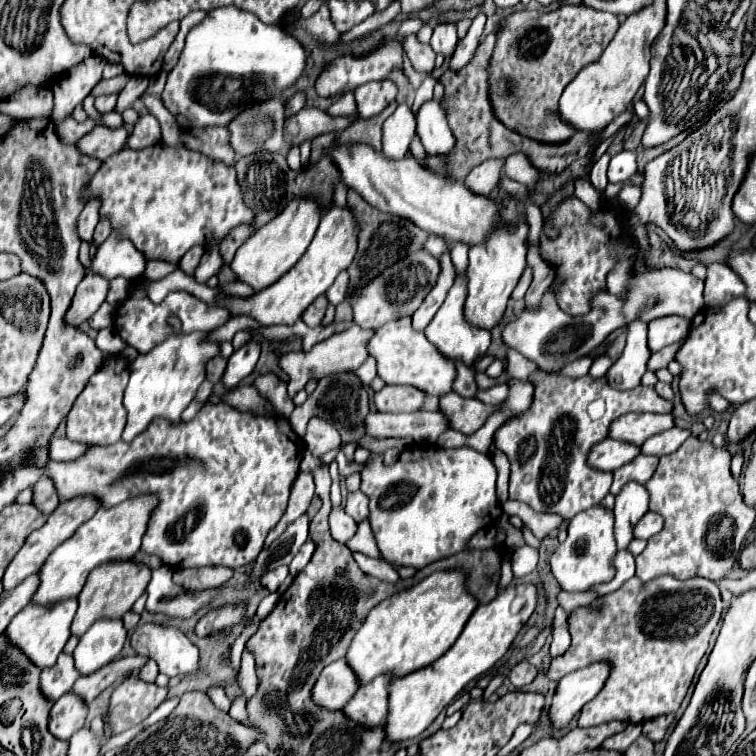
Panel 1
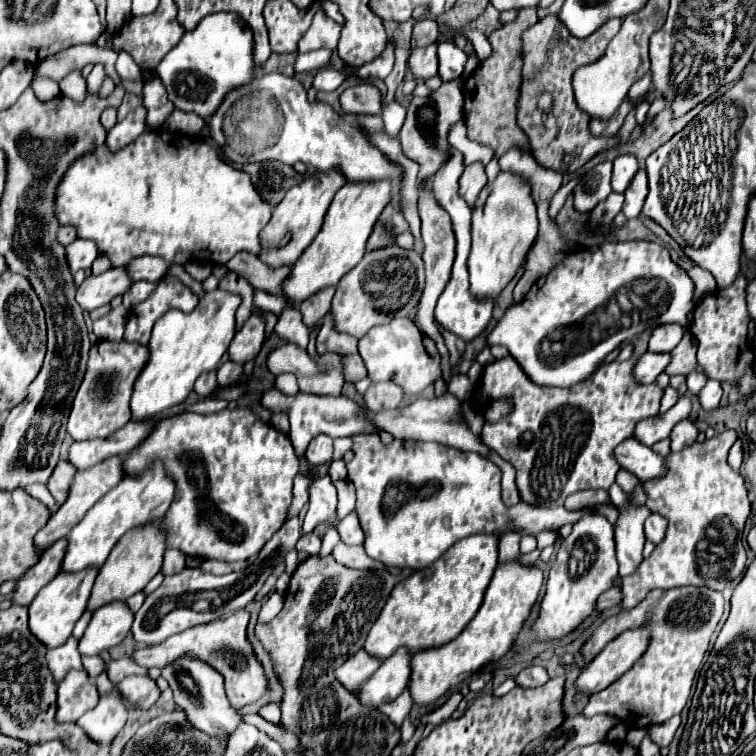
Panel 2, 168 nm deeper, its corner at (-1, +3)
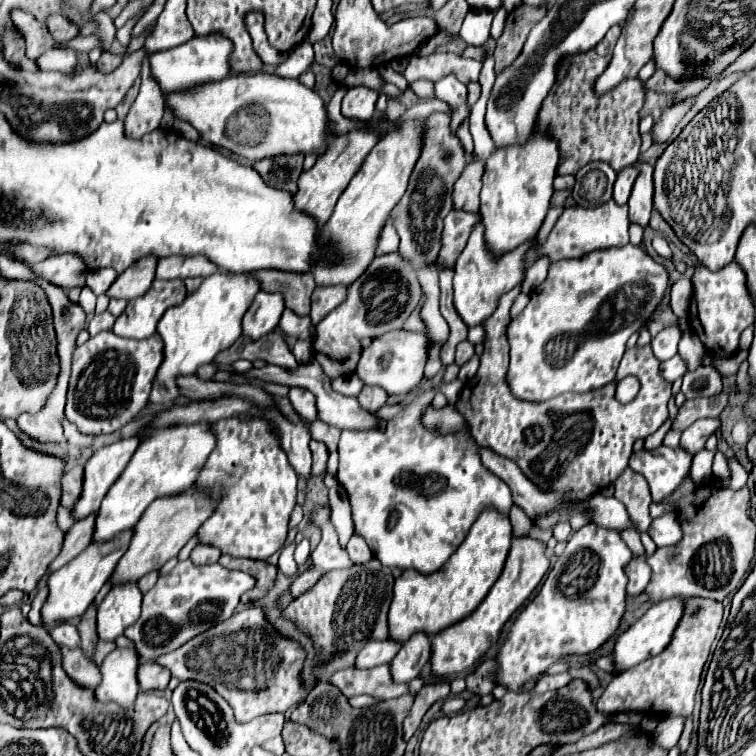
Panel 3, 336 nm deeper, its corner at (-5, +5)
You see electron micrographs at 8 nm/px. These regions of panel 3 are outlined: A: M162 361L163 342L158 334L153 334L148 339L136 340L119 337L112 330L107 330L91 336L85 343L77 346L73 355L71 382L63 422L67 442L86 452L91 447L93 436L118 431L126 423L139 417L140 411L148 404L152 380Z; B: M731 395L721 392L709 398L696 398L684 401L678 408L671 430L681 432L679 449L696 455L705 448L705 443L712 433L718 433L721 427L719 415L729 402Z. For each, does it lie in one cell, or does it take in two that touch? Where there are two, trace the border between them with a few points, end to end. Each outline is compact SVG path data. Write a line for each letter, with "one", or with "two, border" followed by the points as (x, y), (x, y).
A: two, border (65, 419), (70, 421), (79, 432), (92, 436)
B: two, border (718, 418), (698, 418), (681, 432)

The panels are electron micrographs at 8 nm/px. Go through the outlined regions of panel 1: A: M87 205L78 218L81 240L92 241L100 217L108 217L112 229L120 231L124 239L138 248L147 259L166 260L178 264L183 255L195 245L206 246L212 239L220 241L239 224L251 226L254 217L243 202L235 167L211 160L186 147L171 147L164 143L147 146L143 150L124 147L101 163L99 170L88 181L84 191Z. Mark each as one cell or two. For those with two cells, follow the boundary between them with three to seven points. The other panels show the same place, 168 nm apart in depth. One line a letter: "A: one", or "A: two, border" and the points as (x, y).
A: two, border (88, 201), (93, 196), (96, 196), (101, 201), (100, 216)

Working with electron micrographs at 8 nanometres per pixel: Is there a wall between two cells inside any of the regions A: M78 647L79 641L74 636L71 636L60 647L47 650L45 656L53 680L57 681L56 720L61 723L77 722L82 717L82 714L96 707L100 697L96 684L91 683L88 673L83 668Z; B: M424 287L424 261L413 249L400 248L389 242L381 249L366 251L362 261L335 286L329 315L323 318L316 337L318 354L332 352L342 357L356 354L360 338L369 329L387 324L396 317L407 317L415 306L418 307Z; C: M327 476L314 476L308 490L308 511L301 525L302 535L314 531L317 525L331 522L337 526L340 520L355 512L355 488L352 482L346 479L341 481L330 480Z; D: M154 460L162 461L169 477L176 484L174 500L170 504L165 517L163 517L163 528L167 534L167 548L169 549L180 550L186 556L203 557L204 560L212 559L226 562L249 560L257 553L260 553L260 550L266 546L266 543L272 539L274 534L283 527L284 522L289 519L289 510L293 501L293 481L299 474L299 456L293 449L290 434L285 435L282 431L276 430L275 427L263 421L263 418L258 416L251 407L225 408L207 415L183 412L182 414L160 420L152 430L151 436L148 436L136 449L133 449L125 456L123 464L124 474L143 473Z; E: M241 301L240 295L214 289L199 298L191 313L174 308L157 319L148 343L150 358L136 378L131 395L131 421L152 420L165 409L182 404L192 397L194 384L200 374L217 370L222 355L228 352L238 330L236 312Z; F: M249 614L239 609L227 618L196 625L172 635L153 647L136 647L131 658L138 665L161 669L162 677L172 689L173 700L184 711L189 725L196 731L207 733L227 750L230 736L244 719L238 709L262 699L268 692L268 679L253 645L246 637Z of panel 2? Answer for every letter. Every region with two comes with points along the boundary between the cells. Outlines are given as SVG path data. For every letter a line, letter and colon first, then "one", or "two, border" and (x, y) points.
A: two, border (83, 668), (70, 671), (57, 684)
B: two, border (329, 314), (333, 326), (339, 332), (352, 334), (358, 340)
C: two, border (333, 483), (337, 497), (335, 517), (339, 521)
D: one
E: one
F: two, border (163, 670), (181, 656), (198, 658), (211, 665), (221, 675), (225, 695), (236, 710)

